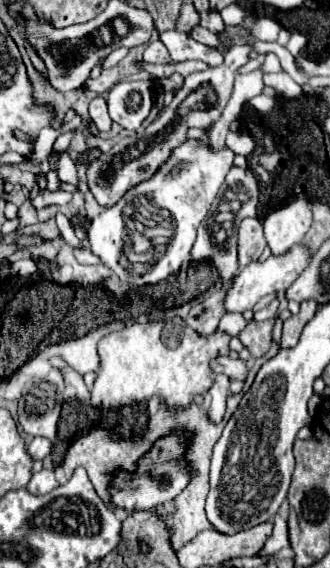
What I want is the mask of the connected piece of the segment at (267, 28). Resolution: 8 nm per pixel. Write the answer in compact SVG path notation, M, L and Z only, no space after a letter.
M262 17L262 19L258 19L256 27L252 29L252 37L260 39L260 41L276 41L278 31L280 31L280 23L276 19Z

